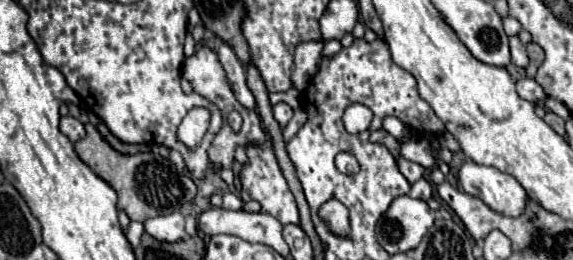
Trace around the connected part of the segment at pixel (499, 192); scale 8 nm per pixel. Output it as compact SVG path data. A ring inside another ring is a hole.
M466 160L458 172L458 182L466 194L484 200L490 208L506 216L518 216L526 204L526 192L510 176L492 166Z

